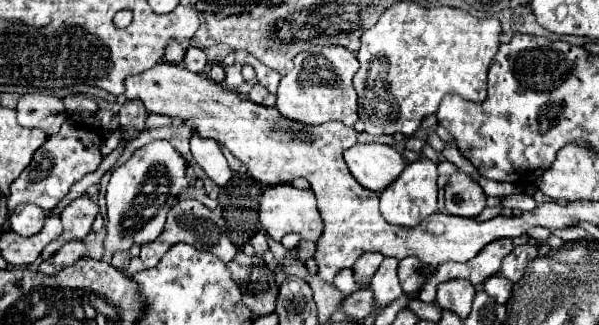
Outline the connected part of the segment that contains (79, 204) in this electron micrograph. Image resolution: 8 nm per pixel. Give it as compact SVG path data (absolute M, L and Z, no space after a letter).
M87 195L71 201L61 213L61 221L63 221L63 227L65 227L63 235L57 237L53 243L49 243L41 251L41 259L55 255L67 241L85 239L85 235L91 231L91 225L93 225L93 219L95 219L97 213L99 213L99 205L93 203Z

